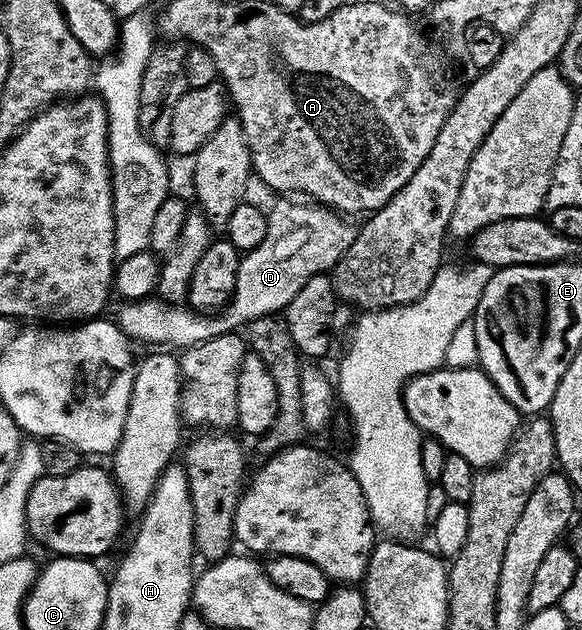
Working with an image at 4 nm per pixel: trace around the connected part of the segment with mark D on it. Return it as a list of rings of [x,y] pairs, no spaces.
[[[281,198],[277,205],[268,209],[267,234],[263,237],[263,242],[259,242],[257,248],[252,248],[250,252],[244,253],[239,262],[239,274],[235,278],[235,290],[233,297],[224,308],[220,309],[216,315],[198,314],[188,306],[181,304],[168,304],[166,300],[160,298],[146,298],[144,300],[131,300],[122,303],[121,309],[115,315],[115,323],[130,341],[142,340],[149,346],[168,346],[173,350],[184,350],[195,346],[199,342],[207,342],[207,338],[215,338],[219,334],[237,332],[244,329],[248,321],[263,316],[284,313],[285,307],[299,294],[307,278],[332,273],[333,267],[342,263],[345,258],[347,246],[355,242],[358,225],[352,224],[352,219],[343,218],[342,213],[333,211],[332,208],[324,207],[316,202],[301,202],[305,204],[292,204],[292,199]]]

